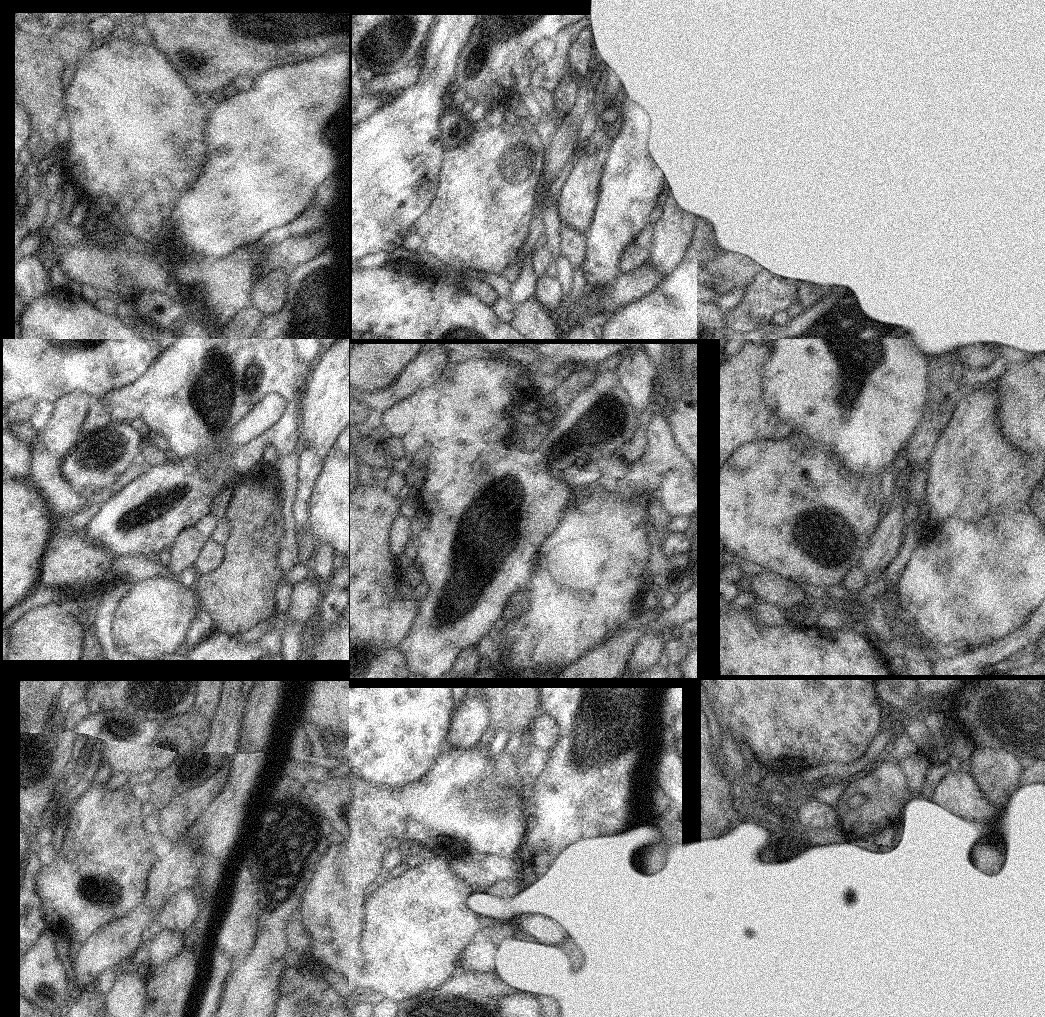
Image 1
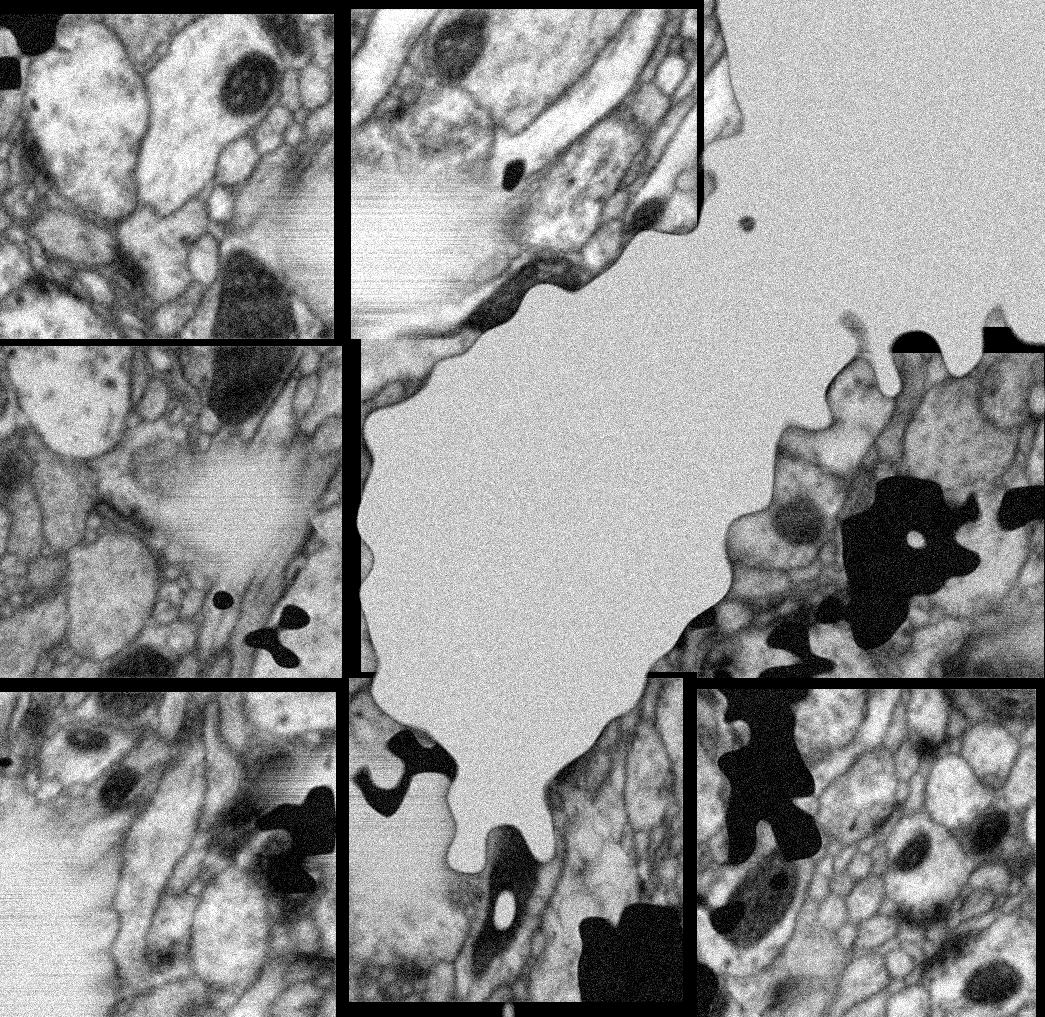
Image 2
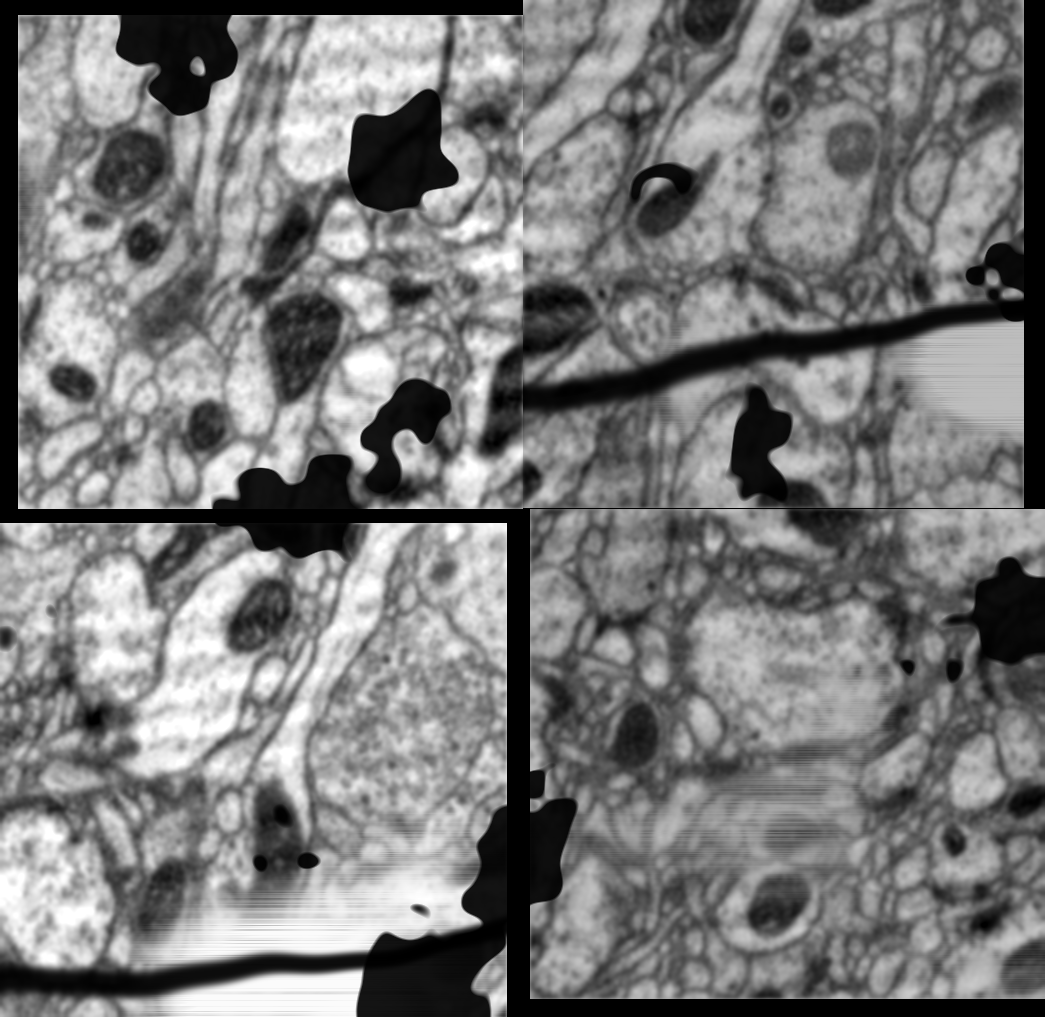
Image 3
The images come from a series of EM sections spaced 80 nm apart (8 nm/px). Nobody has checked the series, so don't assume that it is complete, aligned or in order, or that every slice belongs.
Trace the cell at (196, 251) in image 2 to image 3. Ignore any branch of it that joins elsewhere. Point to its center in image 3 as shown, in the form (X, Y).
(229, 818)

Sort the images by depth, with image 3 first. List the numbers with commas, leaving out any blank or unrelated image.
3, 1, 2

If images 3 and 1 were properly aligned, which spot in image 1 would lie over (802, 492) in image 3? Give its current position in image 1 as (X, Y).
(836, 513)

